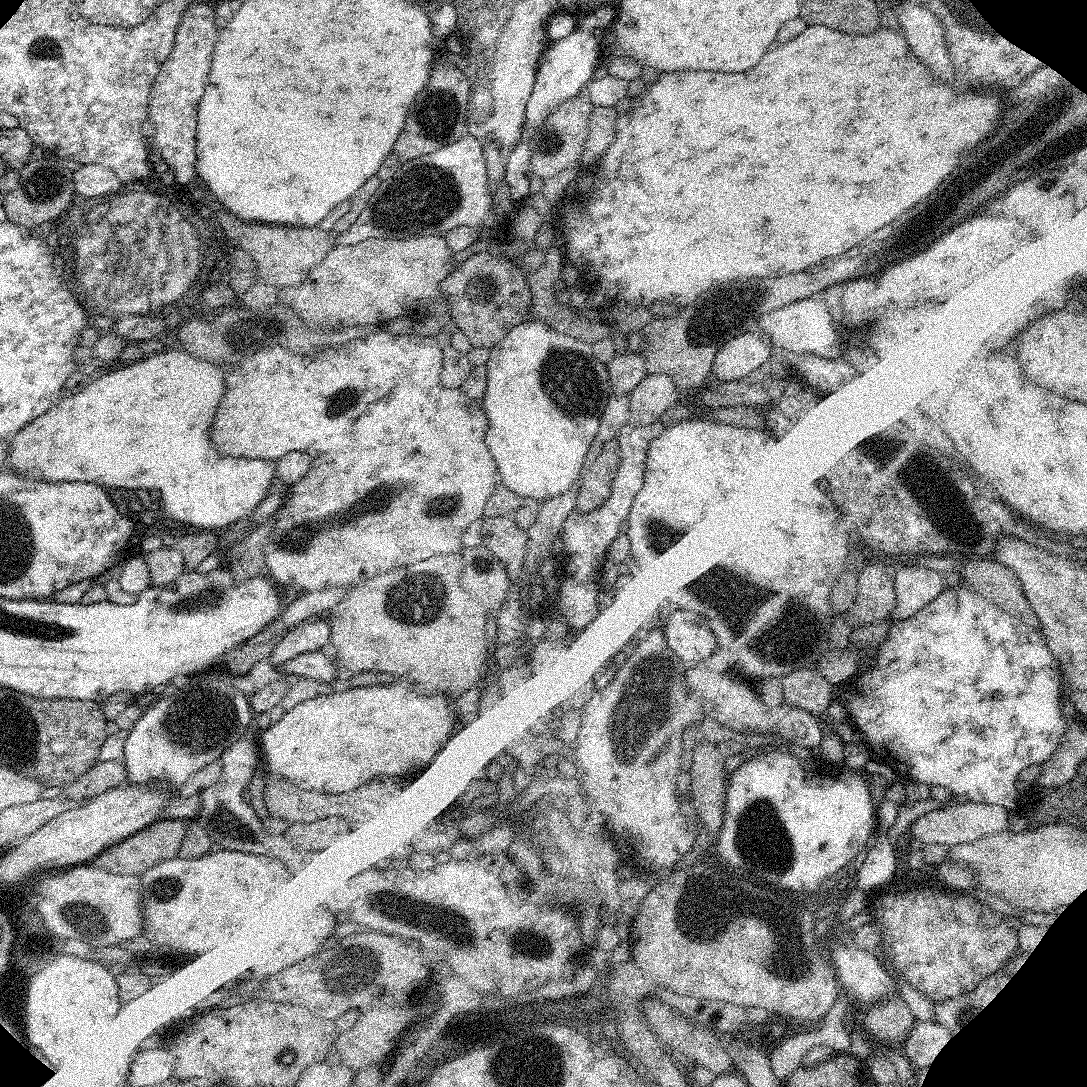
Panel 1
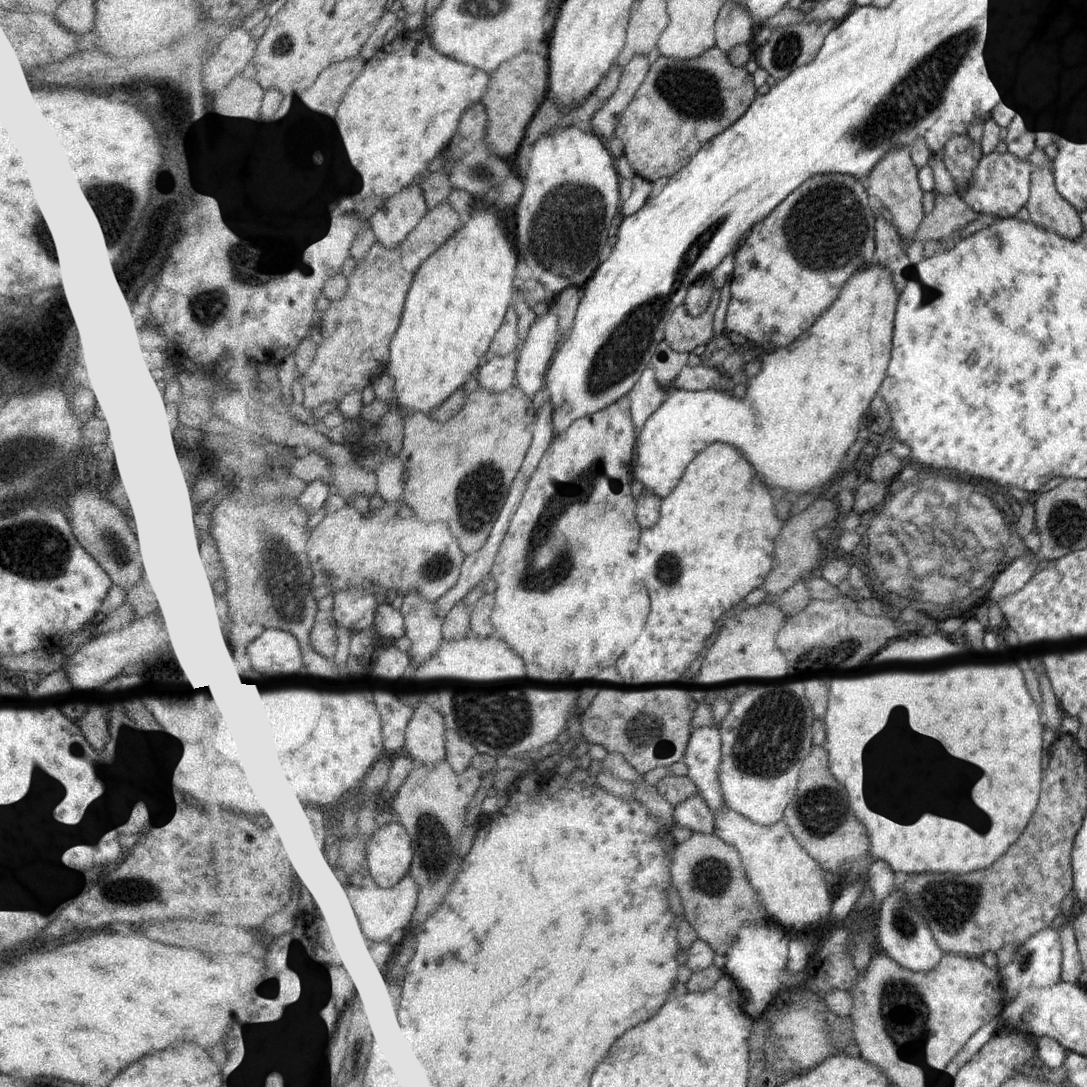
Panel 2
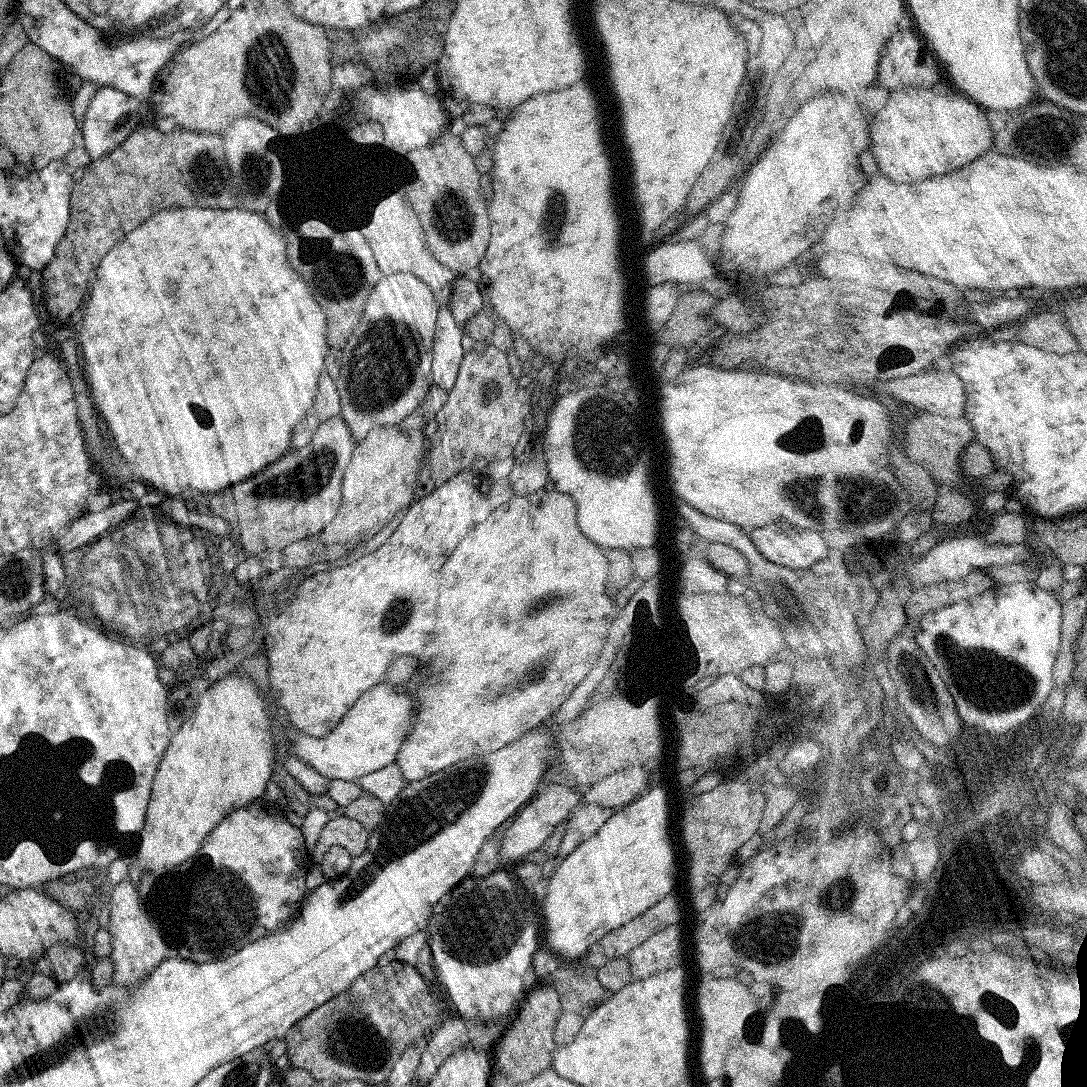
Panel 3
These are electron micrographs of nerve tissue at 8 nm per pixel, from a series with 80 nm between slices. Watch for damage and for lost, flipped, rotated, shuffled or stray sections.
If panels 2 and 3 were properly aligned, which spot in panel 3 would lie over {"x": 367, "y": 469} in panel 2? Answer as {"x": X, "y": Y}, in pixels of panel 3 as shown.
{"x": 717, "y": 712}

